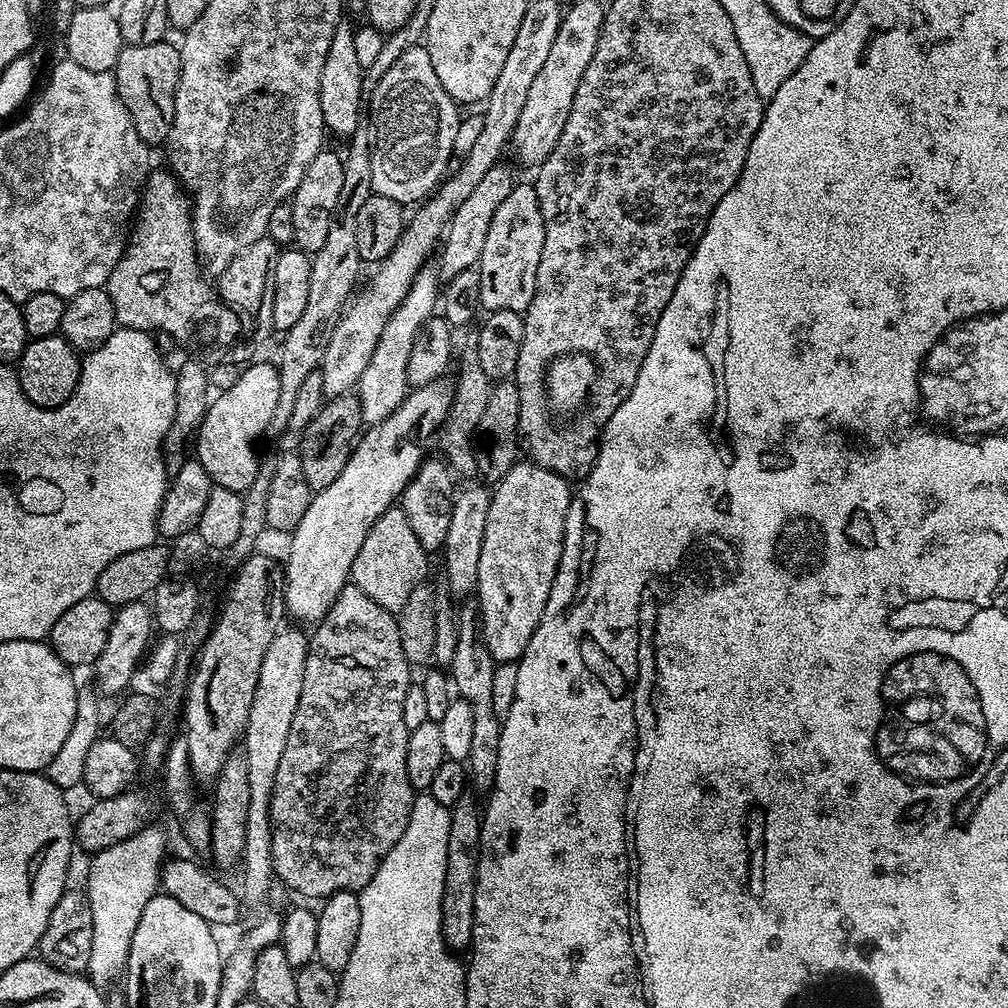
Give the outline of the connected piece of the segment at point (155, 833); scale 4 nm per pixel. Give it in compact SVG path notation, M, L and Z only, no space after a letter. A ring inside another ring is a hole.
M146 826L136 835L91 857L86 895L90 902L90 914L94 918L94 938L86 972L101 990L107 989L111 980L119 981L127 969L130 942L134 938L138 918L142 918L146 902L150 902L160 888L160 869L166 859L164 832L152 827Z

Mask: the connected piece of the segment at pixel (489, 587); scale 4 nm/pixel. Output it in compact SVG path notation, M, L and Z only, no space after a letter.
M517 462L502 479L495 481L482 537L474 596L478 601L481 633L497 662L519 661L542 618L542 610L546 610L546 598L550 598L550 586L562 558L566 514L574 495L573 489L568 487L570 484L565 477L531 462Z

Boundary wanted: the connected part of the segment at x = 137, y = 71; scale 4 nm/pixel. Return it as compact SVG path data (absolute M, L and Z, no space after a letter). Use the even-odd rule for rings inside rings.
M159 40L150 46L125 46L118 54L118 62L114 69L120 100L134 122L134 130L138 130L138 138L142 138L149 146L163 145L170 134L170 126L174 122L174 98L180 81L180 50L175 43L173 45L168 43Z

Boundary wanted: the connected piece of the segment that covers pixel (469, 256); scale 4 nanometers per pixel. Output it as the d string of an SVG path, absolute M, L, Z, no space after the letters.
M501 162L495 164L490 170L486 170L482 182L478 182L478 186L474 186L474 190L468 195L466 202L462 202L462 206L458 206L458 210L454 210L442 237L442 247L438 252L438 257L440 256L438 276L441 281L449 282L467 268L475 269L479 265L482 246L486 242L486 233L490 231L490 221L494 219L494 210L498 210L498 206L502 206L502 201L509 196L510 190L514 187L512 172L506 164Z

